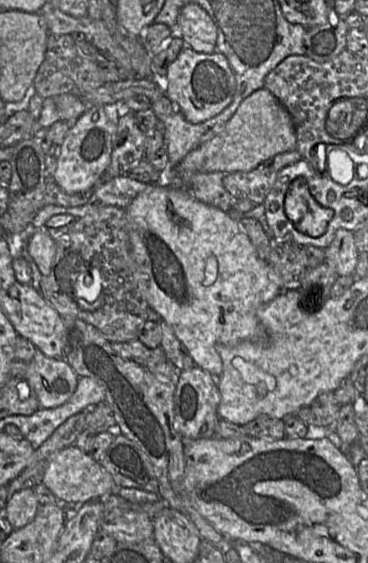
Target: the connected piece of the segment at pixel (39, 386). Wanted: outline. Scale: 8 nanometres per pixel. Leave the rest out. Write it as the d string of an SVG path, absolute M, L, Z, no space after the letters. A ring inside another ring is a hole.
M36 348L23 378L26 381L18 384L20 396L28 397L33 387L41 408L55 408L73 395L80 377L64 358L50 358Z

